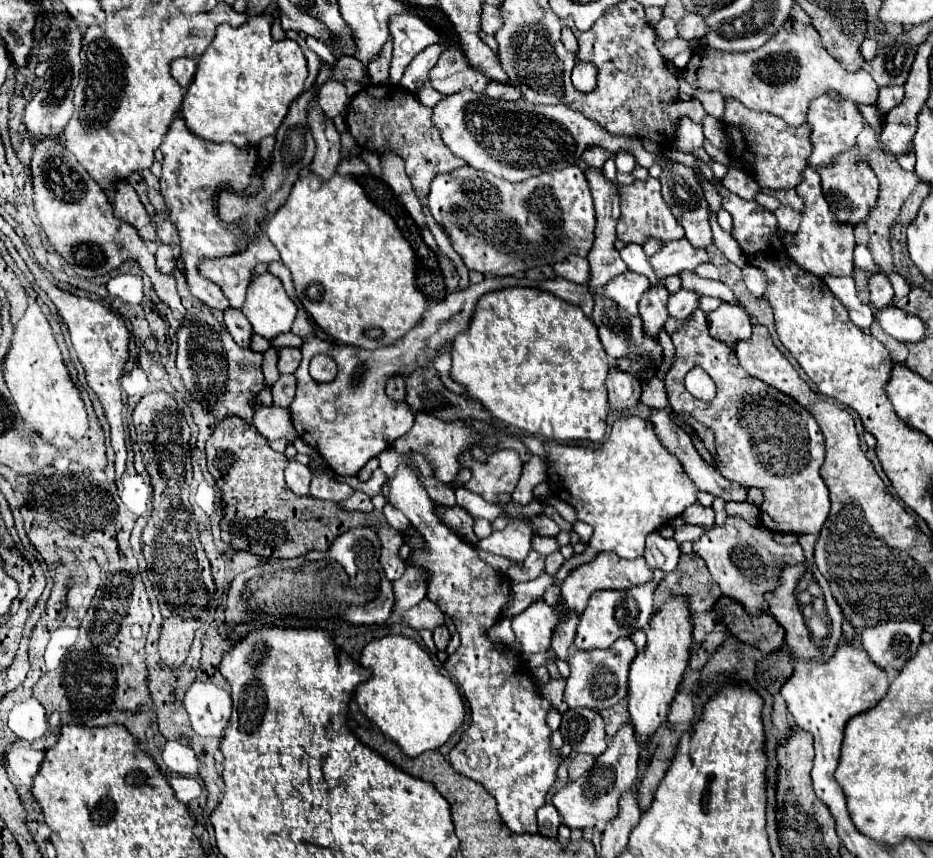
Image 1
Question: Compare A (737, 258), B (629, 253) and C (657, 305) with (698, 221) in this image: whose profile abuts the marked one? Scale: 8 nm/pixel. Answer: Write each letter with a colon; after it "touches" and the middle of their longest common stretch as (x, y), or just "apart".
A: touches (710, 227)
B: apart
C: apart

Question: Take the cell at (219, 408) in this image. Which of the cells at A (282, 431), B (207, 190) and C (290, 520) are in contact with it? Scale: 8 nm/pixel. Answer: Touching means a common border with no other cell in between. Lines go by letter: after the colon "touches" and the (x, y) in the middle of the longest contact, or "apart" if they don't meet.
A: touches (253, 408)
B: touches (198, 298)
C: touches (239, 416)

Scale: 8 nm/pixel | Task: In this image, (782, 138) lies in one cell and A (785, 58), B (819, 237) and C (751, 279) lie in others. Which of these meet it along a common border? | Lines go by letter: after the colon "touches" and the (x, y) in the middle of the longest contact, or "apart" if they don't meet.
A: touches (766, 111)
B: touches (802, 177)
C: apart

